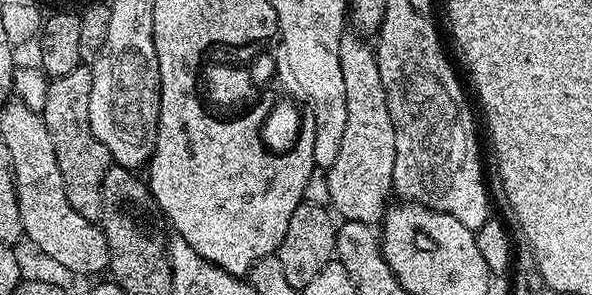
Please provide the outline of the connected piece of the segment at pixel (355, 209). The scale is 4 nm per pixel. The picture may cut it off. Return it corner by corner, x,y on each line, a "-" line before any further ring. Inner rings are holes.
345,33
338,49
342,81
346,81
346,130
342,133
342,149
338,149
334,165
326,171
327,202
341,220
376,225
383,220
389,206
388,195
393,194
394,125
386,105
386,89
382,89
382,77
378,73
376,52
373,44
364,39
367,38
356,33

